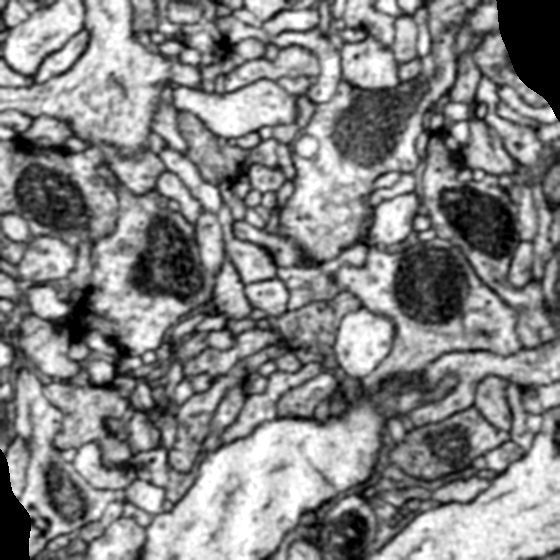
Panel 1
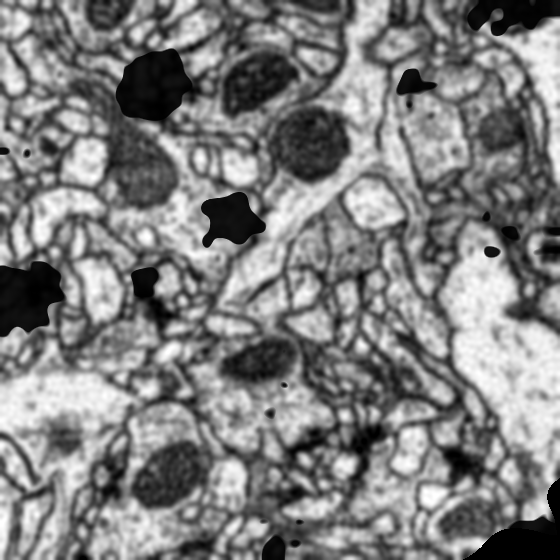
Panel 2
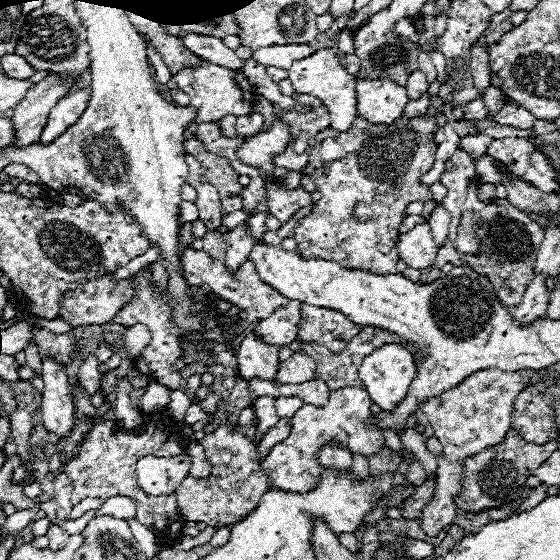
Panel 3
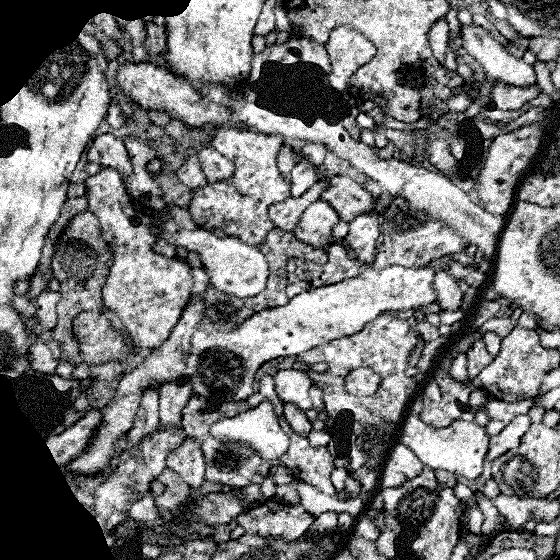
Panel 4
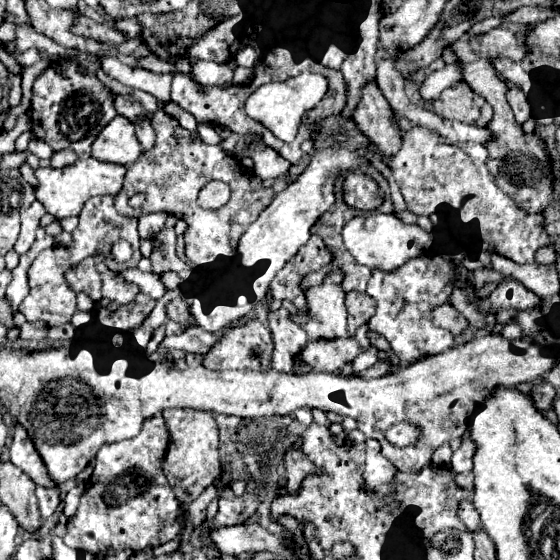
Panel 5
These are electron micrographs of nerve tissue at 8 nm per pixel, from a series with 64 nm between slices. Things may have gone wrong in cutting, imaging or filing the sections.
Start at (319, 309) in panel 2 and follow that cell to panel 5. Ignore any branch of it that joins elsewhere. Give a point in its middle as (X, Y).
(329, 356)

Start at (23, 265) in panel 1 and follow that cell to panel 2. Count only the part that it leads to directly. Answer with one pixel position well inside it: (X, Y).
(227, 487)

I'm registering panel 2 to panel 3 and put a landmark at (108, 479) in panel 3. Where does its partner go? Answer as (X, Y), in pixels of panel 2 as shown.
(400, 506)

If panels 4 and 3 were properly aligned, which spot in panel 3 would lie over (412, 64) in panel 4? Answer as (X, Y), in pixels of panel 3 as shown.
(120, 428)

